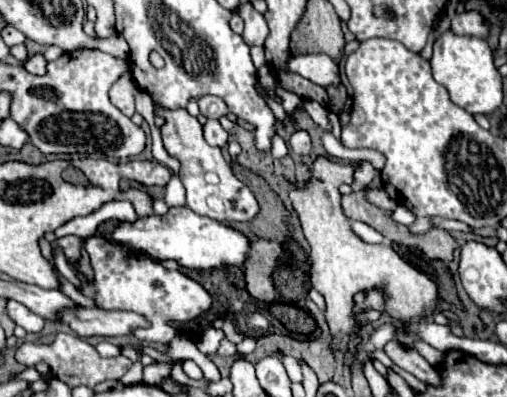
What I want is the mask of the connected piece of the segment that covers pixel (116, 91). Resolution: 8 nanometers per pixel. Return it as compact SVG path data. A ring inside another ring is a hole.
M131 71L123 73L111 87L109 91L109 97L111 97L111 103L121 109L127 117L131 117L135 113L135 95L139 93L139 87L137 87L137 81L133 79Z

